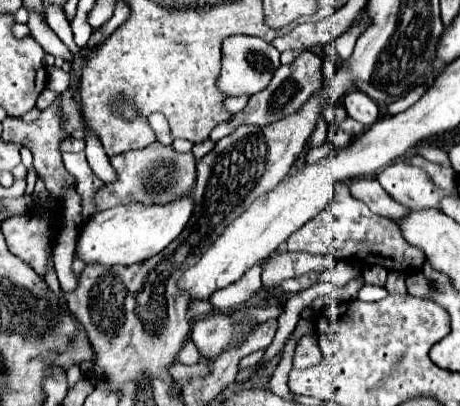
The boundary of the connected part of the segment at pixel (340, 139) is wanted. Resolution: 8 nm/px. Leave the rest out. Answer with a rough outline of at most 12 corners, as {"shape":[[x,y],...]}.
{"shape":[[336,125],[328,127],[328,139],[338,149],[350,145],[352,137]]}

